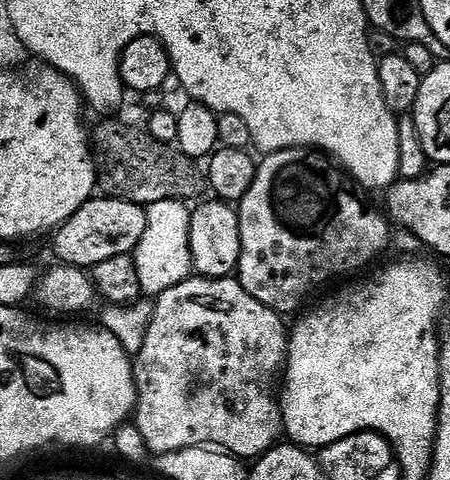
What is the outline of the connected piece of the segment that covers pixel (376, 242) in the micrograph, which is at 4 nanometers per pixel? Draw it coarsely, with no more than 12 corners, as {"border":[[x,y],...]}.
{"border":[[328,155],[258,163],[237,281],[288,316],[392,227]]}

